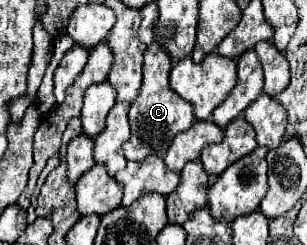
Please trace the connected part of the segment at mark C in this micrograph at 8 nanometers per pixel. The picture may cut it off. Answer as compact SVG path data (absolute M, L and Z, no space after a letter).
M151 43L147 53L145 53L145 63L143 63L143 85L137 95L137 99L131 103L129 109L129 125L131 125L131 137L123 145L125 157L129 161L143 161L147 155L159 155L163 157L165 151L169 149L173 137L179 131L185 131L193 125L195 115L193 107L181 99L177 93L171 91L169 87L169 73L171 73L171 57L159 49L159 45Z

